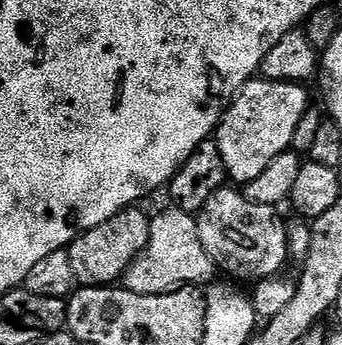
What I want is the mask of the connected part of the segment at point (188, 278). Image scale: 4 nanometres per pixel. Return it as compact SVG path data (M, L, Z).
M171 206L151 217L150 238L144 253L136 259L122 277L123 287L138 294L161 296L185 286L207 286L218 276L216 263L206 254L200 235L196 232L197 217Z

